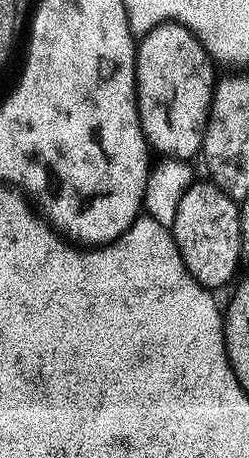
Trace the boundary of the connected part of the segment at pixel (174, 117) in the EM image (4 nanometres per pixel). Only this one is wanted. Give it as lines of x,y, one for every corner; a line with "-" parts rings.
162,22
141,35
134,63
138,85
138,115
146,141
167,159
197,159
214,99
216,66
209,52
187,26
178,22

